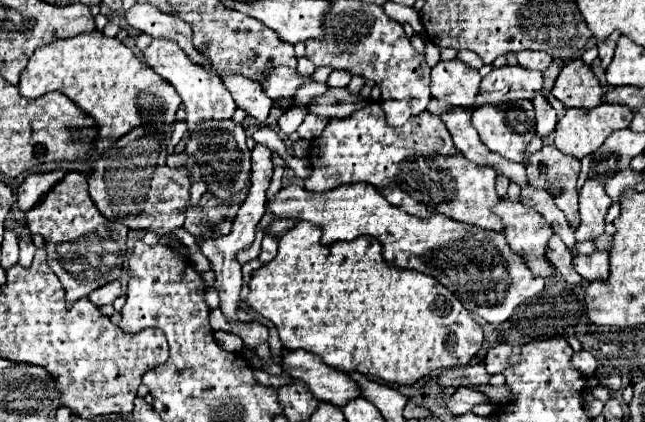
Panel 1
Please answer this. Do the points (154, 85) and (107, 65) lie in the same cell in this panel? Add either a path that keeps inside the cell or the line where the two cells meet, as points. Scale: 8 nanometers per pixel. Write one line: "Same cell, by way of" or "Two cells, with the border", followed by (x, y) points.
Same cell, by way of (127, 76)

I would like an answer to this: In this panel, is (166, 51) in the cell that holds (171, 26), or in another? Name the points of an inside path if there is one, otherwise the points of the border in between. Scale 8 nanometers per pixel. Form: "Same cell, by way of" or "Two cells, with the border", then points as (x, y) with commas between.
Two cells, with the border (153, 39), (176, 42), (194, 63), (202, 64), (211, 72), (216, 73)

